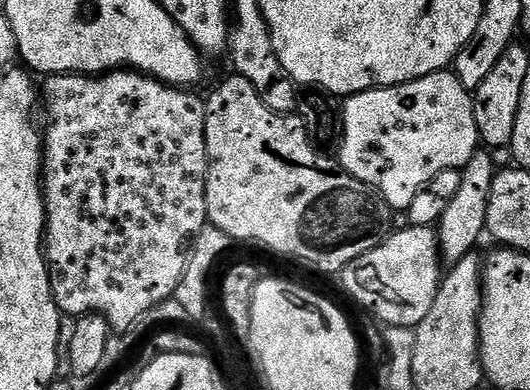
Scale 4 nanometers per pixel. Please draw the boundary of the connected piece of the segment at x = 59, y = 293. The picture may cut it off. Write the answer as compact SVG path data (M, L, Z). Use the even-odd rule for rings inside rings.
M118 69L99 75L52 75L42 85L42 105L48 108L48 126L42 129L44 138L44 163L42 166L42 184L44 186L44 258L48 261L48 274L52 284L52 294L61 314L72 317L84 317L88 313L97 313L106 319L114 331L128 331L140 324L142 315L150 307L175 298L176 288L186 271L188 255L192 245L208 224L206 211L206 111L205 98L196 91L184 87L167 85L155 81L144 73L131 69Z

